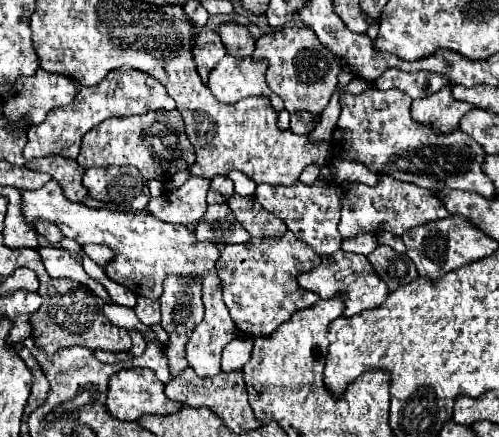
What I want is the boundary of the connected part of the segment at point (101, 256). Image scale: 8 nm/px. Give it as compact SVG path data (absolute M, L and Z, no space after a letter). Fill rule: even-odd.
M82 245L82 251L92 259L92 261L96 261L100 267L104 267L114 255L112 255L112 251L108 249L108 247L104 247L104 245Z

